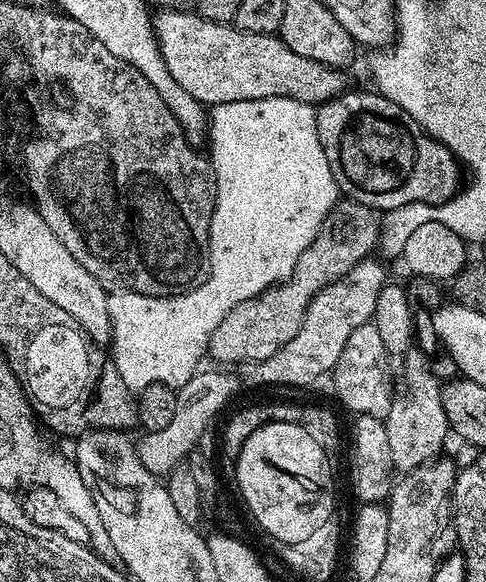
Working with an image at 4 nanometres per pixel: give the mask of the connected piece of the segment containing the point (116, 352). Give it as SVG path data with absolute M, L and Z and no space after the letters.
M290 98L239 100L212 107L207 118L208 157L217 181L217 201L209 221L209 274L193 290L170 298L148 298L122 290L109 294L109 333L113 354L111 361L119 370L127 388L140 392L158 382L179 388L191 380L206 357L209 341L219 328L219 320L243 300L251 300L268 286L289 278L307 244L315 240L331 208L339 200L337 181L327 164L317 131L317 112L308 102Z

